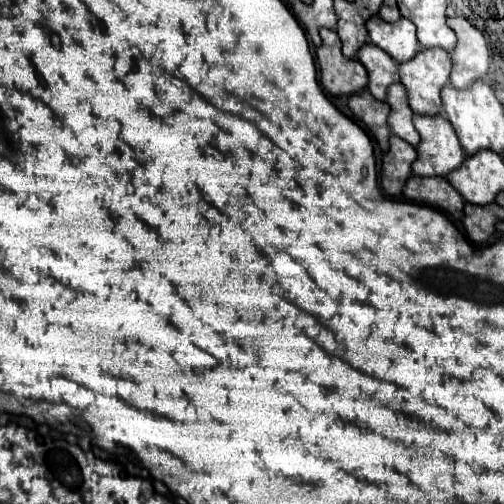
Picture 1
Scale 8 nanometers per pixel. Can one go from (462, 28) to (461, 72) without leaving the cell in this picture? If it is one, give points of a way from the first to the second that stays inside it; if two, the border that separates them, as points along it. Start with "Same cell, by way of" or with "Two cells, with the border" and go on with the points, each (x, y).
Same cell, by way of (462, 50)

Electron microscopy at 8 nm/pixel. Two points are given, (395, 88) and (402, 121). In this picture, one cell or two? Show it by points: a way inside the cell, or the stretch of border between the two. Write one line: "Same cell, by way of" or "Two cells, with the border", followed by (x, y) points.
Same cell, by way of (400, 105)

